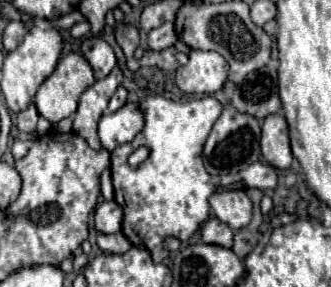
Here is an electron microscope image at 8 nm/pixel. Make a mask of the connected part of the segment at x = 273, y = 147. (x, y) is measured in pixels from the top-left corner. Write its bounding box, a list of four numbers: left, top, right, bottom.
[261,113,293,169]

